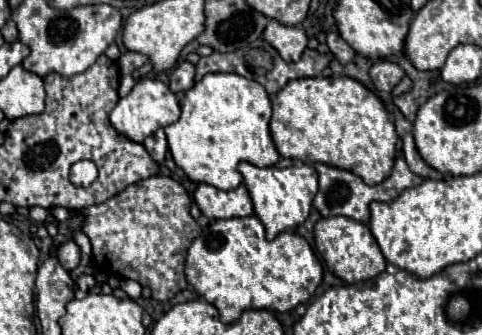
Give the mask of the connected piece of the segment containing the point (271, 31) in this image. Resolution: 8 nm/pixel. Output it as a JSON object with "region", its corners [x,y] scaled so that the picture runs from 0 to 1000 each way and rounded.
{"region":[[[556,63],[556,81],[548,87],[548,122],[560,128],[589,182],[618,182],[639,134],[639,104],[627,81],[593,81],[577,63]]]}

